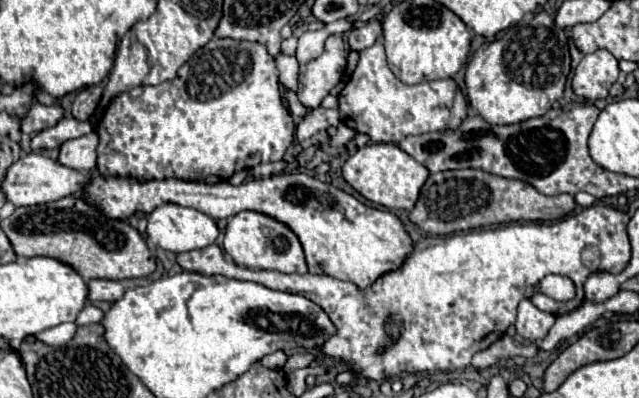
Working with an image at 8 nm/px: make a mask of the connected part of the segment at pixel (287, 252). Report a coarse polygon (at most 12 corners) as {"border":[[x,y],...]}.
{"border":[[240,211],[224,251],[236,265],[306,273],[302,245],[284,223]]}

